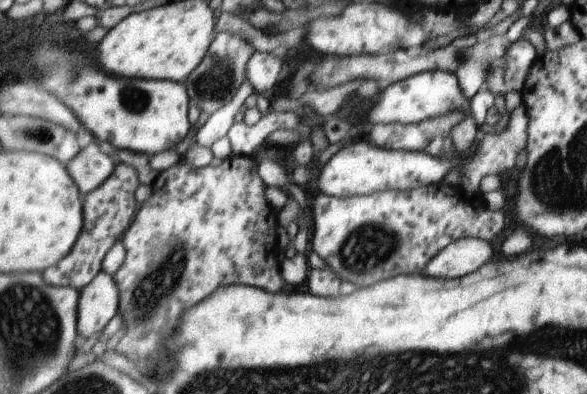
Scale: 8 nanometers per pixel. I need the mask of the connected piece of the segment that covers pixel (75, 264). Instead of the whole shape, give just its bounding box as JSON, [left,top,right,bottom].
[43,163,140,292]

